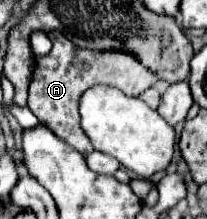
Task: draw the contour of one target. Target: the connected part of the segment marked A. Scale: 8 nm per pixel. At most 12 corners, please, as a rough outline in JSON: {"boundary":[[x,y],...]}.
{"boundary":[[50,31],[28,107],[82,155],[80,95],[136,97],[158,79],[134,55],[80,49]]}

